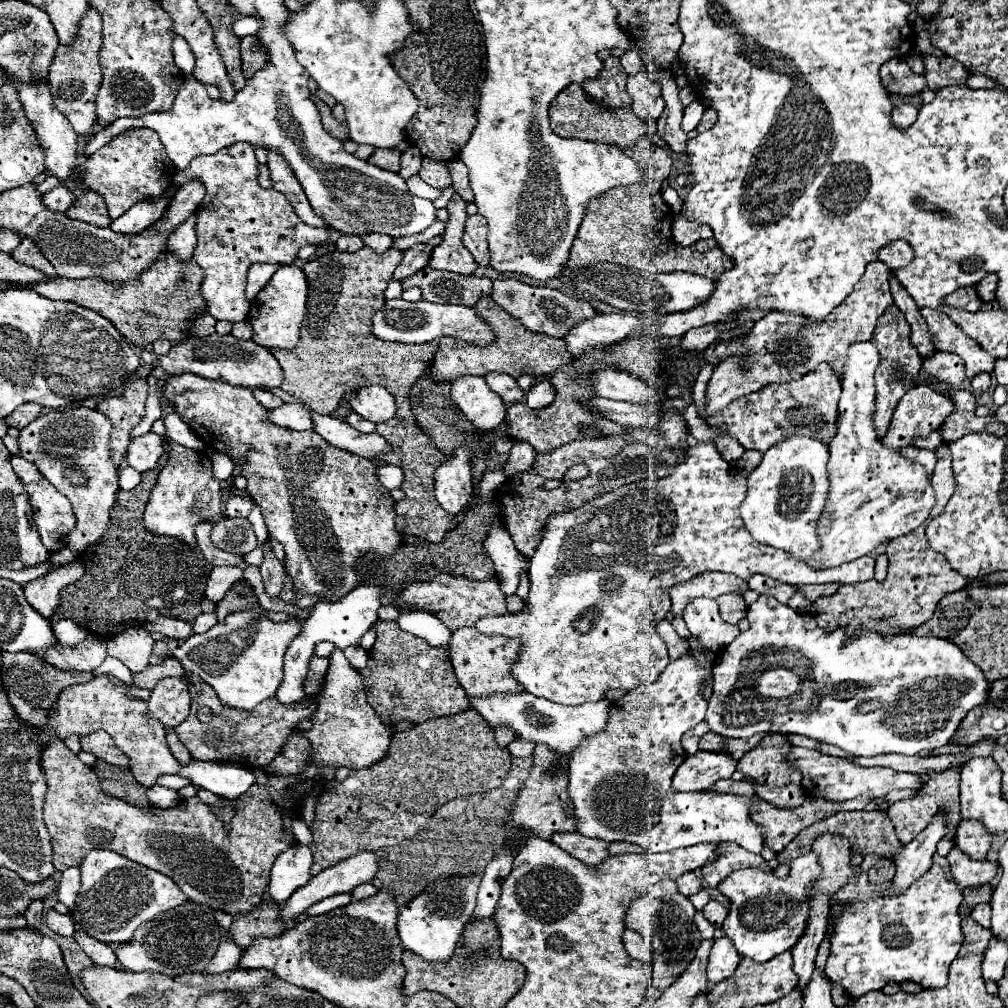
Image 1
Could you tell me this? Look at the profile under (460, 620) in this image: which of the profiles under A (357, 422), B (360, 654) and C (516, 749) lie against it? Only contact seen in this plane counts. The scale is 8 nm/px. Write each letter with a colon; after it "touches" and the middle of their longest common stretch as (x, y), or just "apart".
A: apart
B: apart
C: apart

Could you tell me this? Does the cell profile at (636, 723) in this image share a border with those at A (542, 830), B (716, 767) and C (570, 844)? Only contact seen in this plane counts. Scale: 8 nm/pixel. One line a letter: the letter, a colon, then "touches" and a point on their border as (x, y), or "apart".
A: touches (571, 799)
B: touches (683, 791)
C: touches (591, 836)

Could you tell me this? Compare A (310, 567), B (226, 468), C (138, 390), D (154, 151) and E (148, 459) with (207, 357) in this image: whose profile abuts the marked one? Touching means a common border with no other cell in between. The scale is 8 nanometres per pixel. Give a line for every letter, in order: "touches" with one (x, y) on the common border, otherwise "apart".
A: touches (212, 380)
B: apart
C: apart
D: apart
E: apart

